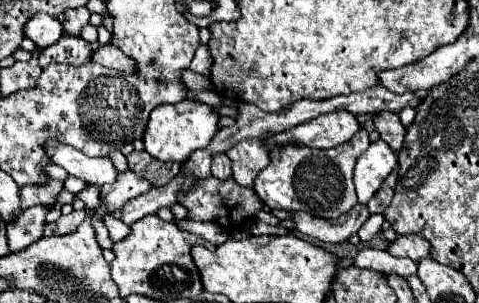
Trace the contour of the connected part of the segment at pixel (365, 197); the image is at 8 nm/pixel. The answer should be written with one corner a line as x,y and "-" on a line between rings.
375,141
363,151
355,165
355,191
359,197
359,203
367,205
367,201
377,193
385,177
397,167
397,155
385,141

